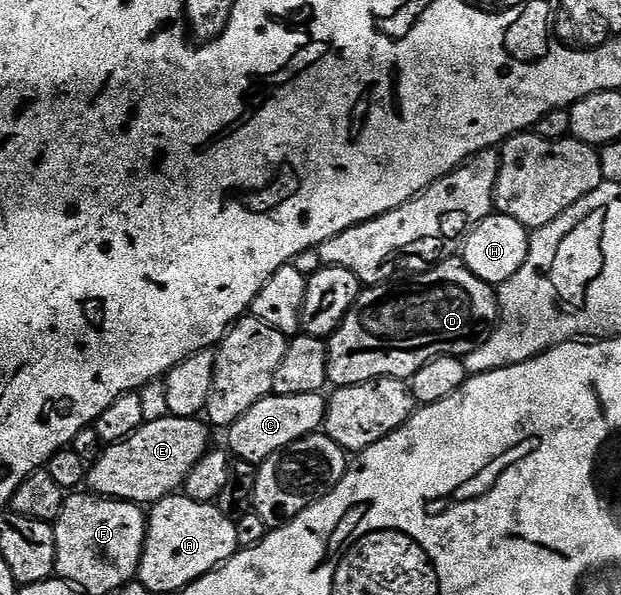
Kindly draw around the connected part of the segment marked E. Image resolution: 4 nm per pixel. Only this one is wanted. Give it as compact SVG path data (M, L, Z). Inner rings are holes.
M169 414L163 420L144 422L127 439L110 444L103 456L90 464L86 486L104 499L154 505L186 484L191 470L208 454L211 434L212 428L199 417L182 419Z

